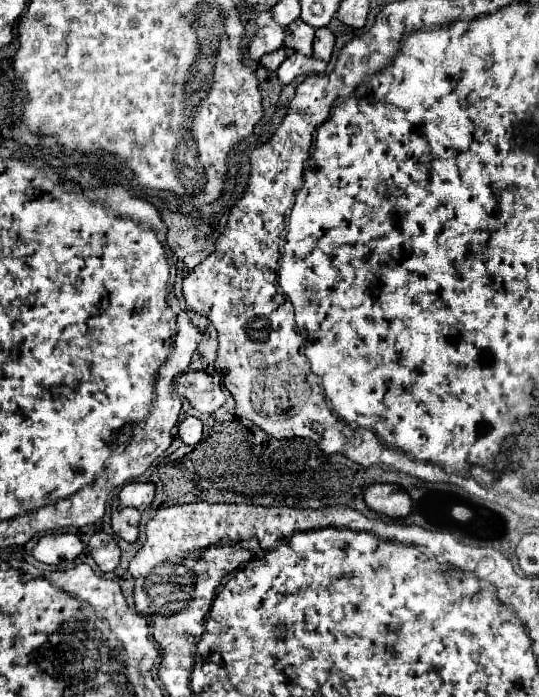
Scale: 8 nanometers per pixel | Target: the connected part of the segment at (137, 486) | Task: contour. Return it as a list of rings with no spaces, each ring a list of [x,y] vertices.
[[[126,483],[118,497],[124,507],[132,505],[132,507],[144,511],[154,501],[154,495],[156,495],[156,489],[152,483]]]

